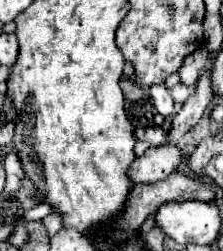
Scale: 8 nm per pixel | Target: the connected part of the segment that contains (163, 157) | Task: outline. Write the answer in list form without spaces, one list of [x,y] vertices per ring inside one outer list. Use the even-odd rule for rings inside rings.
[[[171,144],[165,146],[155,146],[149,148],[143,156],[139,156],[131,168],[131,180],[135,184],[151,184],[151,182],[159,182],[163,178],[167,178],[171,172],[175,172],[179,168],[179,164],[183,162],[183,150]]]

